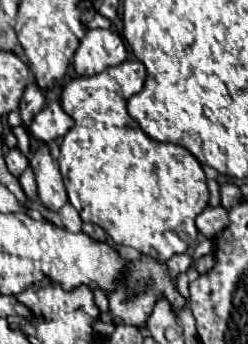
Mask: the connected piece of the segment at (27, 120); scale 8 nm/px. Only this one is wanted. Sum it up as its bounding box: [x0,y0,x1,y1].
[19,83,45,129]

